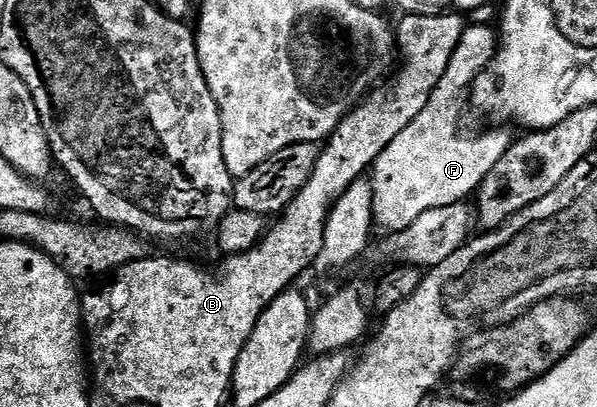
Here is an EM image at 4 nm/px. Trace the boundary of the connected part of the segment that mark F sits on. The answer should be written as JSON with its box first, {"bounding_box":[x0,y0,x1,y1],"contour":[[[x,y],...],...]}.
{"bounding_box":[370,25,514,233],"contour":[[[468,25],[462,33],[462,41],[458,41],[458,49],[450,57],[450,65],[446,65],[446,73],[442,73],[442,81],[430,93],[430,101],[426,101],[426,109],[386,145],[375,163],[370,168],[370,182],[374,193],[374,205],[372,206],[372,218],[377,228],[385,227],[388,233],[405,231],[426,209],[442,209],[442,205],[454,205],[463,203],[473,193],[479,191],[482,181],[502,161],[506,149],[511,147],[514,139],[504,131],[488,131],[485,135],[463,135],[460,132],[460,106],[464,103],[464,94],[468,86],[483,73],[489,70],[490,64],[495,60],[498,46],[497,34],[488,25]]]}

